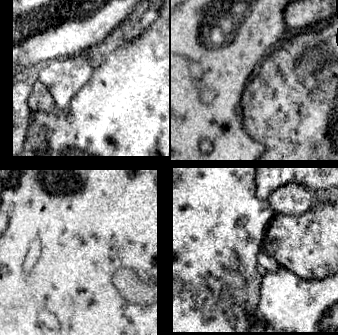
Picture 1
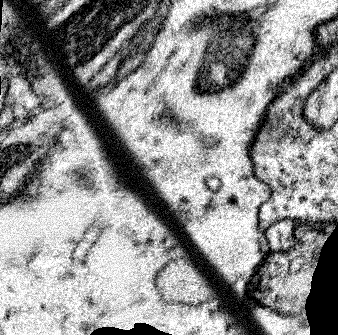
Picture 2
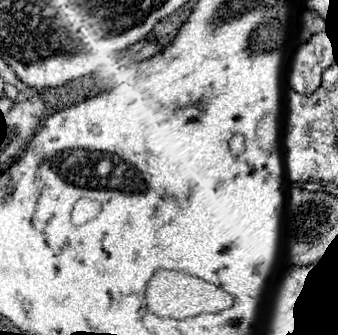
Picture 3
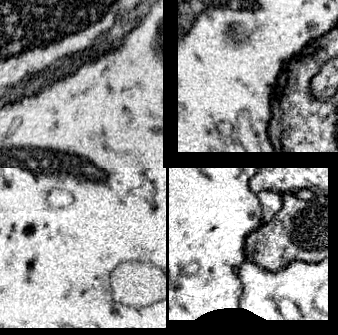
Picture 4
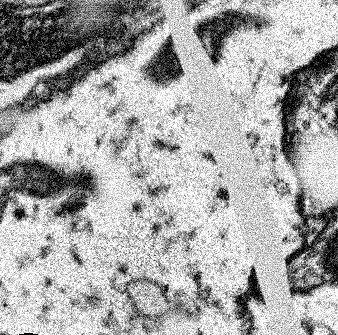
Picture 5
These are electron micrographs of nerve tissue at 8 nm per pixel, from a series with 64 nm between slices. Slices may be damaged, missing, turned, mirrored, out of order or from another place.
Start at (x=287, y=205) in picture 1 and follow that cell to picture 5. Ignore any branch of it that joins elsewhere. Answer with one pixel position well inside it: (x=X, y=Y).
(x=315, y=226)

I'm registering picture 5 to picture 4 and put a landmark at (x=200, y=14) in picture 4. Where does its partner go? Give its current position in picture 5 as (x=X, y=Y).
(x=225, y=36)

